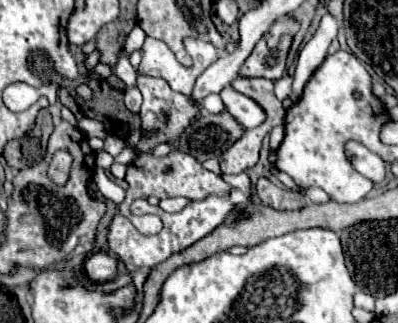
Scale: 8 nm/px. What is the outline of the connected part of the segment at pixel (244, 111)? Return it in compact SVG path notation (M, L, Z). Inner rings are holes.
M227 88L221 92L223 104L227 106L229 114L243 126L243 128L255 128L263 122L265 114L263 108L257 102L251 102L251 98L235 92L233 88Z

